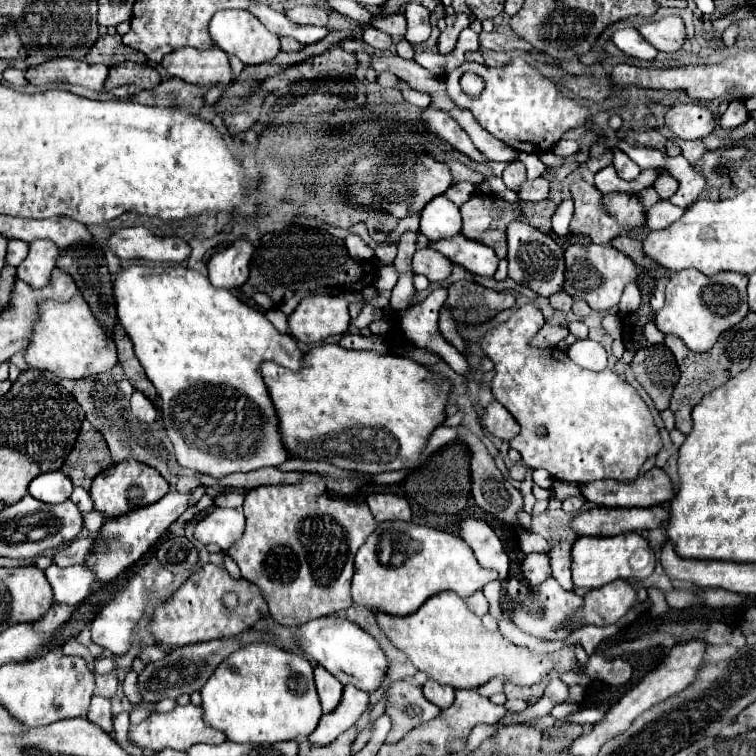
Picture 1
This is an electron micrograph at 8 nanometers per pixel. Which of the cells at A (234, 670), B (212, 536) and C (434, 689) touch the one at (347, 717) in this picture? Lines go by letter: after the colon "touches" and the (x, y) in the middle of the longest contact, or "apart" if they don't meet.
A: touches (316, 726)
B: apart
C: apart

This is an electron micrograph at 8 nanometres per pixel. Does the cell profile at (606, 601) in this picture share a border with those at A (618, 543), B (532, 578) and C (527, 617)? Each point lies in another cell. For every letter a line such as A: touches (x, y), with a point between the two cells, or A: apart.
A: touches (608, 583)
B: apart
C: touches (579, 608)

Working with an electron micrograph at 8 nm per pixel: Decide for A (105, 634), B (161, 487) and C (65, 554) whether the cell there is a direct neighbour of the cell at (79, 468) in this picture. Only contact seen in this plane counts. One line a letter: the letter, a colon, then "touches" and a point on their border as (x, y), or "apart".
A: apart
B: touches (96, 475)
C: apart

